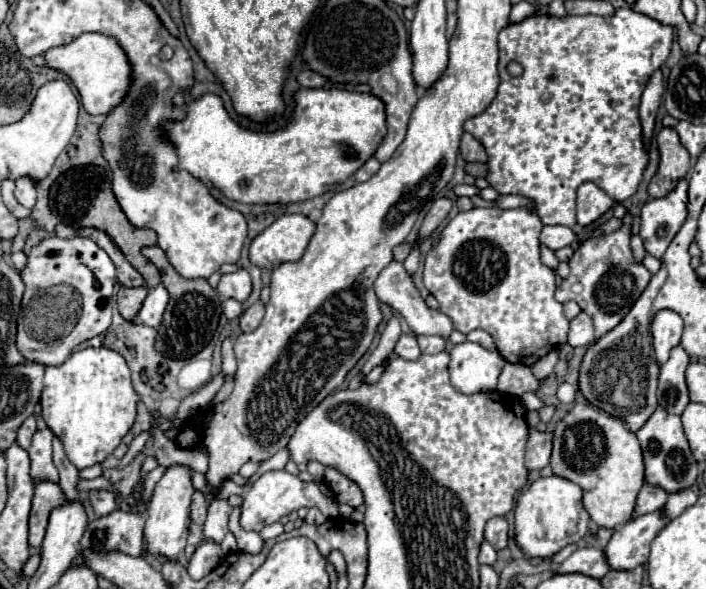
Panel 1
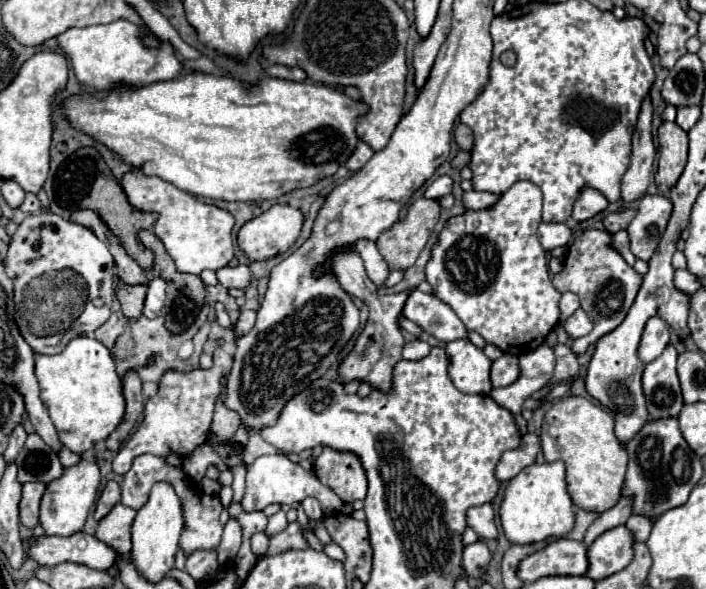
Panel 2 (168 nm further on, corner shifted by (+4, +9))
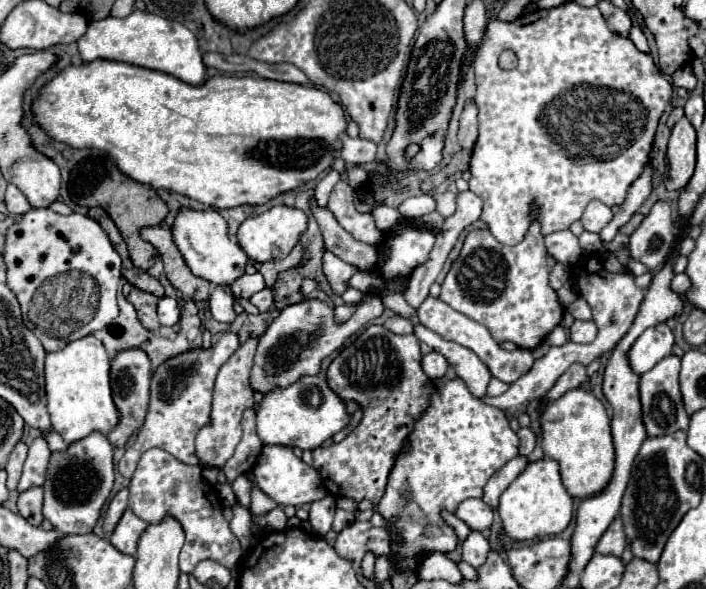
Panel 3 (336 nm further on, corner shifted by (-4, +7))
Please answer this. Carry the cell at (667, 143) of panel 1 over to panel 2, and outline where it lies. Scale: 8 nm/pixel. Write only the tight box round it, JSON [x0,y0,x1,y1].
[655,123,687,193]

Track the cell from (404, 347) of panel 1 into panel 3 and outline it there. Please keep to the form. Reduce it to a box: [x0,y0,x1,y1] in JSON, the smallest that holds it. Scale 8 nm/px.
[421,351,447,379]

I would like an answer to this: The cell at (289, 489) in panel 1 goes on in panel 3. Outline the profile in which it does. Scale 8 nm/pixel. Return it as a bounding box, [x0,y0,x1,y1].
[255,445,329,507]

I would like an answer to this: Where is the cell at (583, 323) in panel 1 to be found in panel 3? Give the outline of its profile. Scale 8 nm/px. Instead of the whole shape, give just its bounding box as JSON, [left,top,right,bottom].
[569,321,597,343]

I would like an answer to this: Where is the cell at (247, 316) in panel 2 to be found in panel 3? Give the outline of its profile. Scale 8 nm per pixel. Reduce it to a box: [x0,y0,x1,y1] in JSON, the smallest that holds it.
[195,335,257,467]

